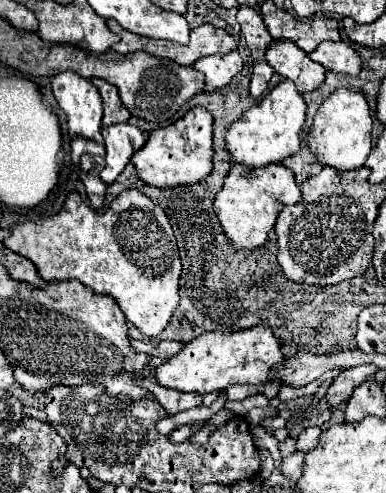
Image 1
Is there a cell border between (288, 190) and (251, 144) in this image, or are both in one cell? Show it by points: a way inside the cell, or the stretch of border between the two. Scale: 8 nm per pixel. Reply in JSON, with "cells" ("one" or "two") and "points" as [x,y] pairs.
{"cells":"two","points":[[232,164],[243,164],[247,168],[247,171],[250,171],[251,169],[261,168],[262,166],[267,166],[273,163],[282,163]]}

